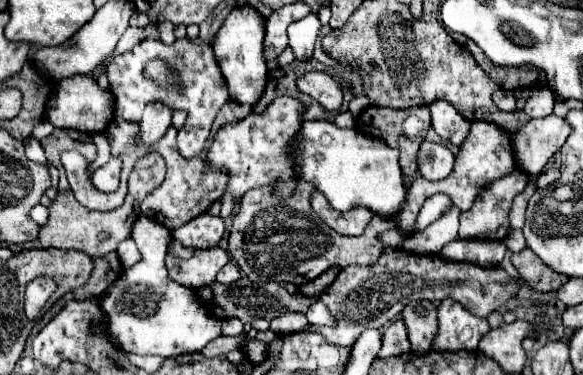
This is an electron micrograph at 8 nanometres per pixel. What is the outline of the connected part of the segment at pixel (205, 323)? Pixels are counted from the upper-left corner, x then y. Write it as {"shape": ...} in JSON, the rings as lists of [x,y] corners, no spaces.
{"shape":[[[140,216],[132,228],[142,260],[126,270],[102,296],[102,308],[110,318],[110,338],[124,352],[152,354],[172,358],[180,354],[200,352],[210,340],[220,336],[220,320],[210,316],[200,302],[196,290],[170,280],[164,258],[172,240],[170,230],[156,220]]]}

